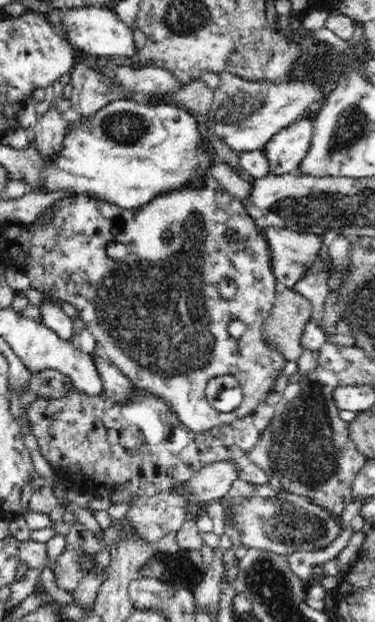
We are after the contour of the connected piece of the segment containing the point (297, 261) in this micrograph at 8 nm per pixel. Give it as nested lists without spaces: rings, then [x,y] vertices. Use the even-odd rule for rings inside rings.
[[[278,226],[261,228],[272,249],[273,271],[277,275],[277,288],[293,287],[306,276],[308,268],[322,254],[322,235],[301,233]]]

